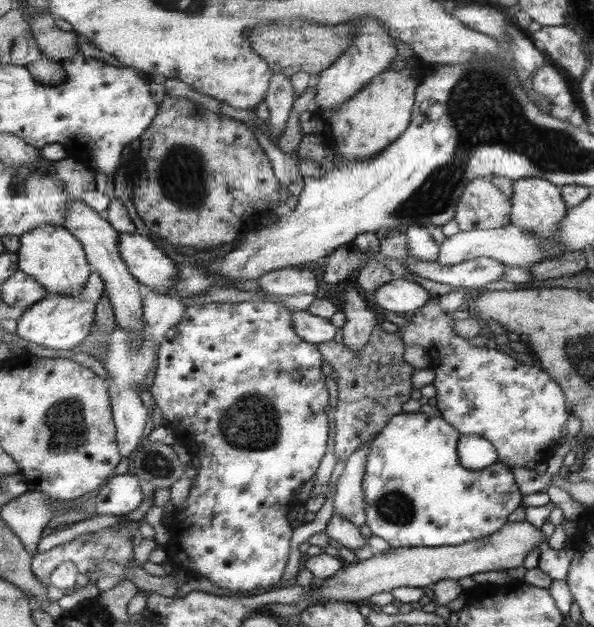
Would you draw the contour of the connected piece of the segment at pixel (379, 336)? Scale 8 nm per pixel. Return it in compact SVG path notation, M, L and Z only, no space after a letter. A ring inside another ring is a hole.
M379 326L371 334L365 348L353 350L344 343L329 340L317 347L326 362L338 373L338 386L334 387L338 396L338 408L334 413L336 436L334 452L338 458L346 459L362 445L374 441L385 429L394 415L402 413L402 404L412 392L414 368L404 360L404 343L397 333L386 332ZM400 356L402 356L402 378L400 378Z

